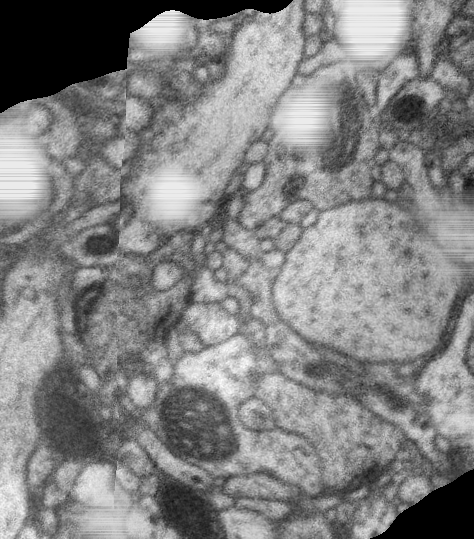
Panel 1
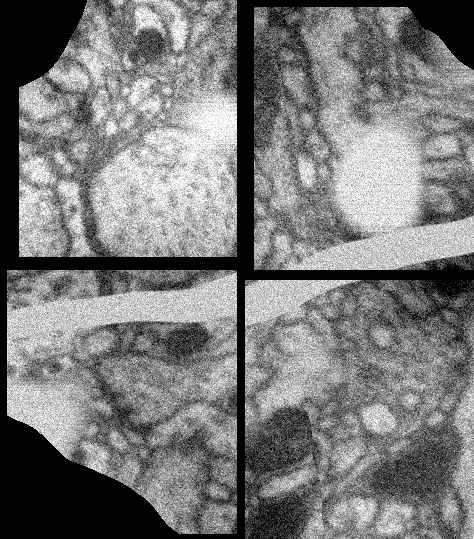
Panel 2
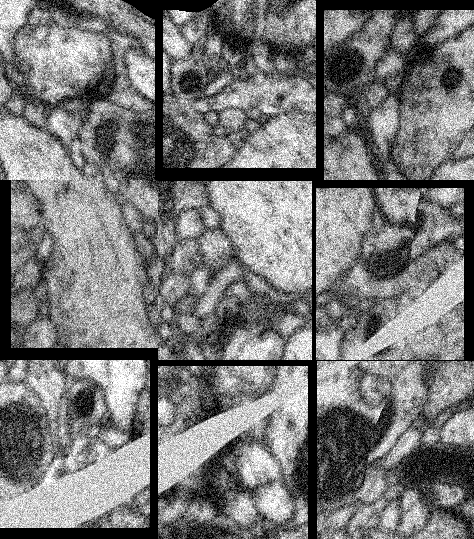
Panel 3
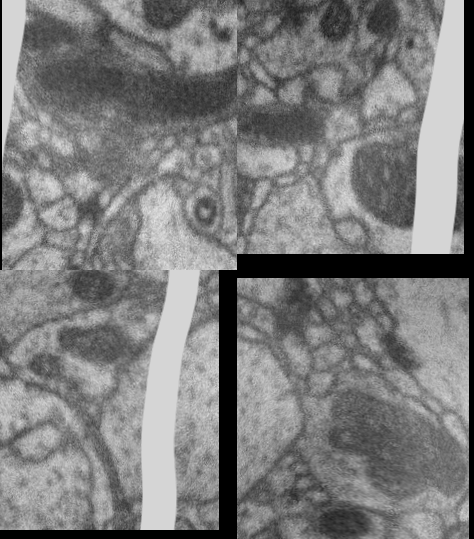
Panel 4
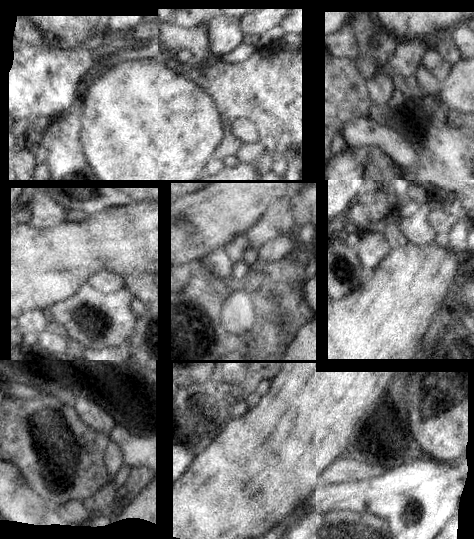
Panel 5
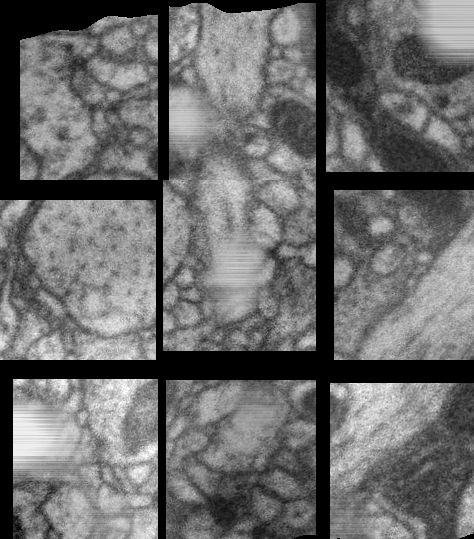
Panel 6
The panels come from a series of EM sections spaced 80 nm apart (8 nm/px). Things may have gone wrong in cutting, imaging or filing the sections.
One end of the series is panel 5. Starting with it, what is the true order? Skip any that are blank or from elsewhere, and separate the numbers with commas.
5, 6, 2, 1, 3, 4

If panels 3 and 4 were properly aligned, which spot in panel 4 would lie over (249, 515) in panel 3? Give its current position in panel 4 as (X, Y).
(55, 165)

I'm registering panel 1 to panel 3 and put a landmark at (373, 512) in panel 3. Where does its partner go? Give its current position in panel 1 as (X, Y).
(133, 479)

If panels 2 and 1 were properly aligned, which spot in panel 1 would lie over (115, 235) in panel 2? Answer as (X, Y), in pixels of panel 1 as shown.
(423, 342)

